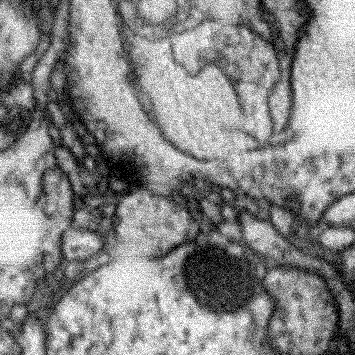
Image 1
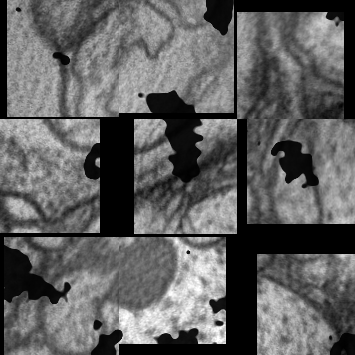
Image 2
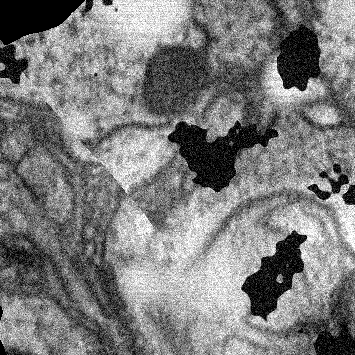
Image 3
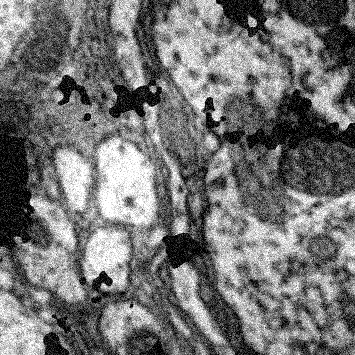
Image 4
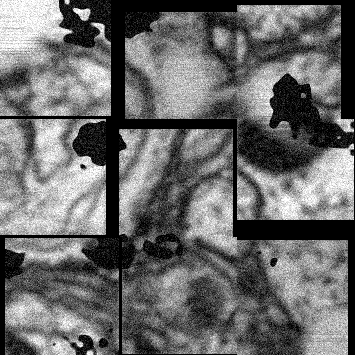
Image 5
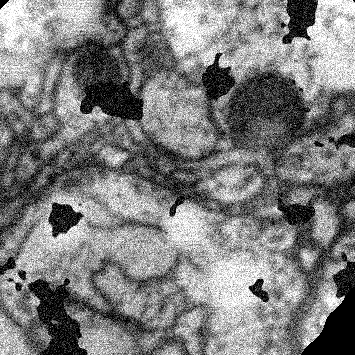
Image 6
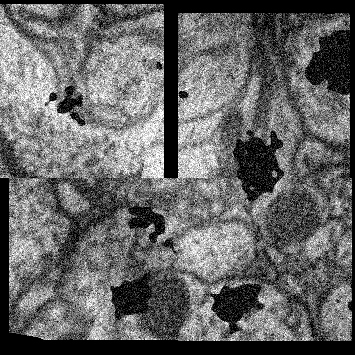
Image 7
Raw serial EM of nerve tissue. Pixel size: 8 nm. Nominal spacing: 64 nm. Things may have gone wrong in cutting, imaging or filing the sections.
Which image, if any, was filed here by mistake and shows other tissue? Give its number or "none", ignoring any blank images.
4

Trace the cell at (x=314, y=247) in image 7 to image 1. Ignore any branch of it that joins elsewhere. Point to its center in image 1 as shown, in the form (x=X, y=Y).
(x=77, y=245)

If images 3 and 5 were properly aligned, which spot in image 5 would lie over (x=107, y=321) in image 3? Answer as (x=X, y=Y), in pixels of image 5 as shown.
(x=48, y=280)

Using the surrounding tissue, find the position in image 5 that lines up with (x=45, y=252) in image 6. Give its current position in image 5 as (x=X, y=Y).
(x=22, y=228)

